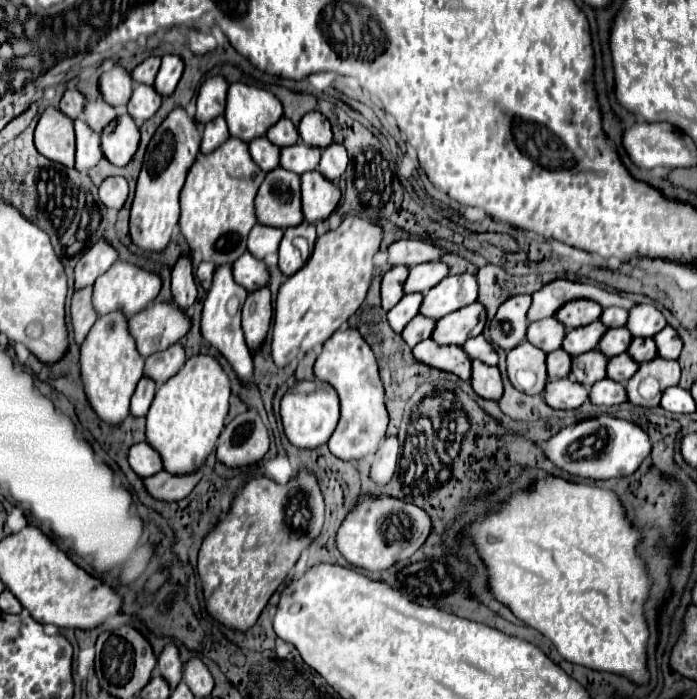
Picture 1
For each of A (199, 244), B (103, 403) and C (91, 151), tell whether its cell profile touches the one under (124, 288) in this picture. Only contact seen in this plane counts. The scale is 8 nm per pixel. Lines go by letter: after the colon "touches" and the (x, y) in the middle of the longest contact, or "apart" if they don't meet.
A: apart
B: touches (113, 311)
C: apart

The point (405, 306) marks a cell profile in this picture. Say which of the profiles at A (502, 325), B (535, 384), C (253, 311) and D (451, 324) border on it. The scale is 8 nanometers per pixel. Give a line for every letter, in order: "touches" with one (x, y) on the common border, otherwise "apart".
A: apart
B: apart
C: apart
D: apart

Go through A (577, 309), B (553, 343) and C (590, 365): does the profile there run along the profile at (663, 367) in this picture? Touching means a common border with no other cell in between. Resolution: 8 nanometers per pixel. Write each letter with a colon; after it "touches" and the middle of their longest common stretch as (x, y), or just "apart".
A: apart
B: apart
C: apart

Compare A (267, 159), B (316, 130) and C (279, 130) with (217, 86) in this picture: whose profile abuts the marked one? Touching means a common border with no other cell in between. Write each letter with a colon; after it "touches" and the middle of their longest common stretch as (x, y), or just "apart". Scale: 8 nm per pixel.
A: apart
B: apart
C: apart

